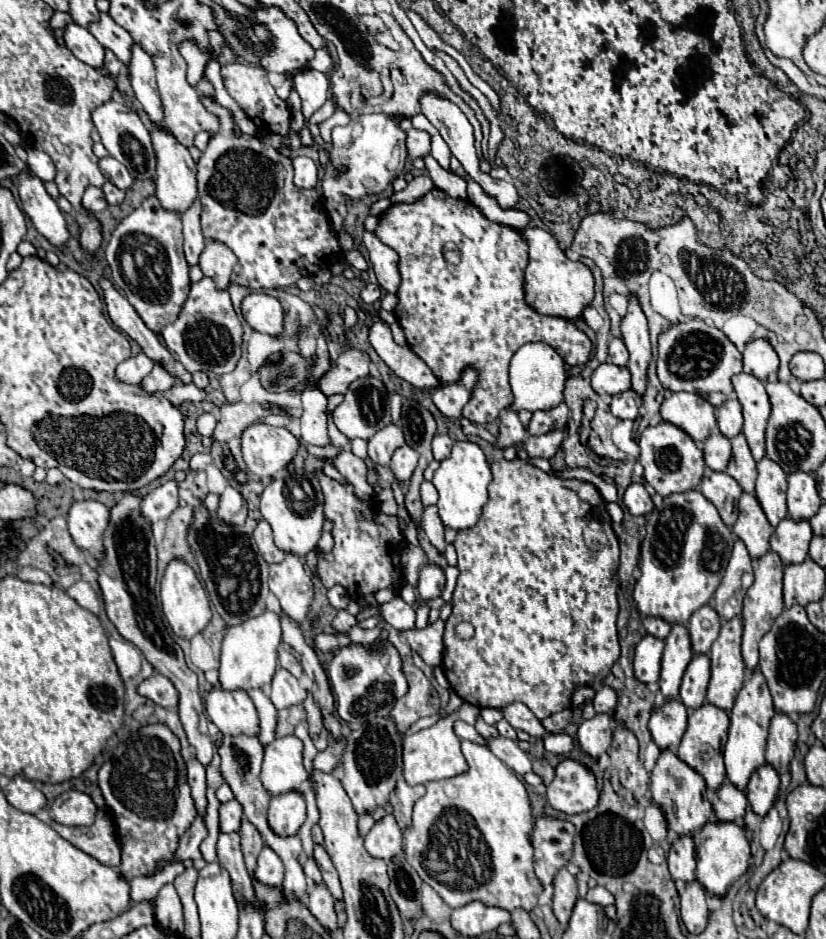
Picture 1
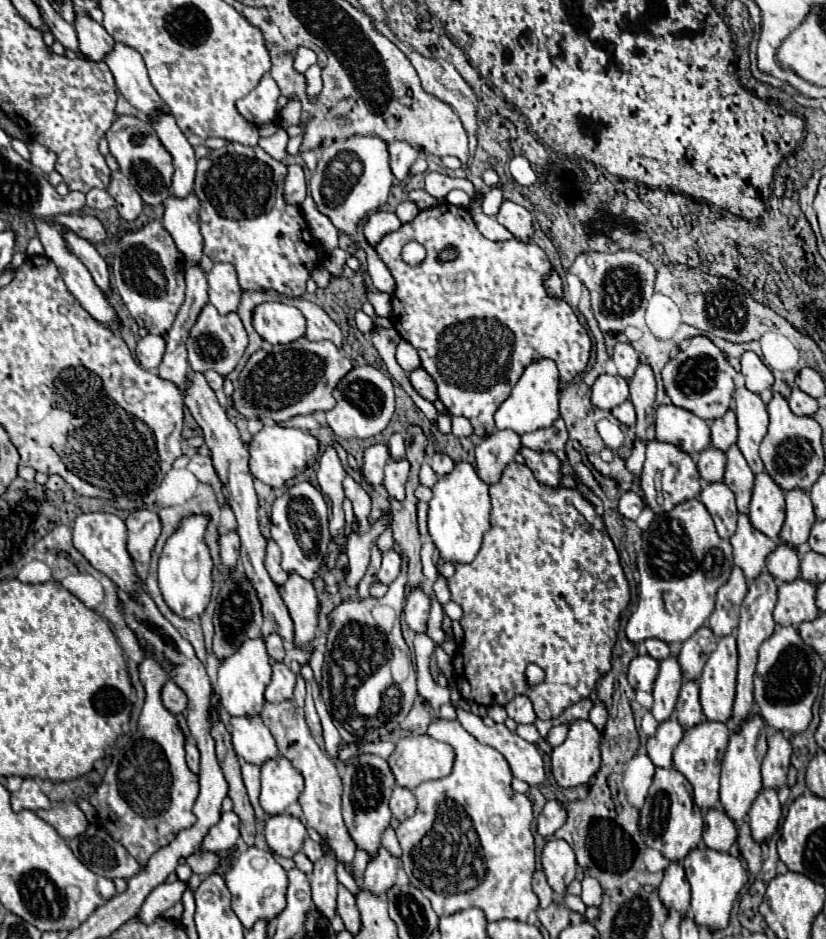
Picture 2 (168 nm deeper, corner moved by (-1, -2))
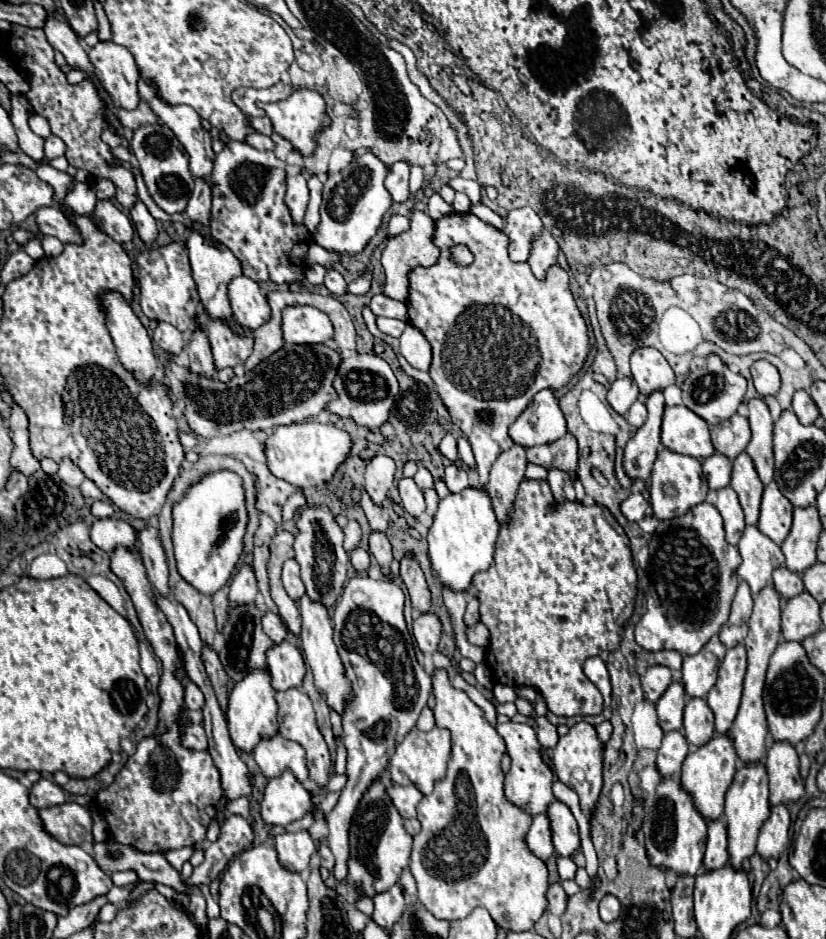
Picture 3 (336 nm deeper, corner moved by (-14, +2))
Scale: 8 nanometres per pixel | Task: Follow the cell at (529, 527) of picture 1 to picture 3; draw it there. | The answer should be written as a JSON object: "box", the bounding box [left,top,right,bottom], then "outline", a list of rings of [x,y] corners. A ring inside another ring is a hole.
{"box":[466,479,636,717],"outline":[[[524,479],[520,483],[516,501],[512,505],[512,511],[508,513],[508,523],[500,529],[496,549],[494,549],[494,565],[488,567],[488,571],[480,571],[472,579],[472,587],[466,591],[468,595],[476,597],[480,601],[480,621],[488,627],[490,631],[490,645],[486,653],[486,663],[496,677],[498,683],[510,685],[510,687],[532,687],[540,691],[546,699],[548,709],[554,715],[562,717],[574,717],[574,715],[598,715],[602,713],[602,693],[594,687],[594,683],[584,675],[582,665],[588,657],[604,655],[604,653],[614,653],[620,647],[622,641],[622,629],[626,621],[630,619],[636,603],[636,567],[632,563],[632,553],[630,553],[630,543],[624,533],[624,529],[616,523],[616,519],[610,515],[606,507],[600,505],[584,505],[580,501],[572,503],[560,503],[560,507],[552,507],[552,491],[546,481],[536,481],[536,479]]]}

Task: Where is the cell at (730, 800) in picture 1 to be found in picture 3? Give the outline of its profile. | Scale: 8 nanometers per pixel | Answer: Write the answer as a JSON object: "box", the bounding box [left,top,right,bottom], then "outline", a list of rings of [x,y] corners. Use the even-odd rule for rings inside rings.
{"box":[704,819,728,869],"outline":[[[720,819],[708,823],[708,847],[704,869],[720,869],[728,863],[728,831]]]}

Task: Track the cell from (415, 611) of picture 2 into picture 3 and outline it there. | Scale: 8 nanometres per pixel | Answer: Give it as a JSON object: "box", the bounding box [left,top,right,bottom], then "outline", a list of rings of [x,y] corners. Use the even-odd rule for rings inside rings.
{"box":[412,611,442,653],"outline":[[[426,611],[424,615],[418,613],[414,619],[412,631],[414,631],[414,639],[416,639],[418,647],[424,653],[434,653],[440,643],[440,637],[442,637],[440,617],[434,611]]]}

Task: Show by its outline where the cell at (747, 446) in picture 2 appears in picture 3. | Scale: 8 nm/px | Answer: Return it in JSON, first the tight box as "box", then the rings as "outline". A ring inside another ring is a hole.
{"box":[746,397,774,485],"outline":[[[760,397],[750,399],[748,409],[750,409],[748,421],[750,421],[750,429],[752,429],[752,439],[746,447],[746,453],[752,457],[754,467],[760,475],[762,483],[768,485],[772,481],[772,475],[774,475],[774,457],[772,457],[774,419],[768,411],[768,405]]]}

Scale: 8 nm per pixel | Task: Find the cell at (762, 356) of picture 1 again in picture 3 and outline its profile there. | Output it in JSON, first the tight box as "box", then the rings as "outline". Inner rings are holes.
{"box":[750,359,780,397],"outline":[[[766,359],[756,361],[750,367],[750,373],[752,373],[754,387],[756,387],[758,395],[764,397],[764,395],[776,395],[778,393],[778,389],[780,389],[780,373],[770,361],[766,361]]]}

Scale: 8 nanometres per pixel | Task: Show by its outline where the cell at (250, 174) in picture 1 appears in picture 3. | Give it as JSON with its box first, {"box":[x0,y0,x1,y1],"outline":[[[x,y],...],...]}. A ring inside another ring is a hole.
{"box":[210,141,312,283],"outline":[[[228,141],[214,159],[210,187],[210,233],[240,259],[244,275],[256,283],[300,283],[312,235],[304,223],[292,223],[288,205],[284,203],[286,163],[272,151],[258,151],[246,141]]]}

